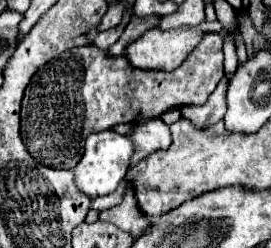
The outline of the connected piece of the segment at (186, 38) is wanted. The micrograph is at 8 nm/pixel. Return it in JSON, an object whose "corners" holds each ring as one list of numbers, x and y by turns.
{"corners":[[206,20,200,22,198,26,180,26,180,28,174,28,168,32,154,28,154,30,148,30,136,42,128,44,124,48,124,56,130,62,130,66,136,66,140,70,166,70,166,72,170,72,170,70,178,68,188,58,188,54,196,48,200,38,208,32,216,32,220,36,226,36,226,28,220,22,206,22]]}

